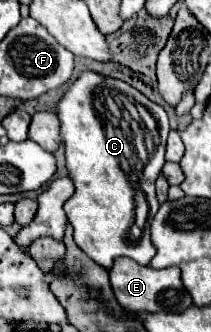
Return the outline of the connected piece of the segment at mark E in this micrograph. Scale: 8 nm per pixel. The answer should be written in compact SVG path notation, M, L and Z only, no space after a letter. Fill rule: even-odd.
M118 257L110 269L110 285L116 295L116 301L132 313L182 313L192 305L192 297L180 281L180 269L152 269L150 265L142 267L132 259Z

